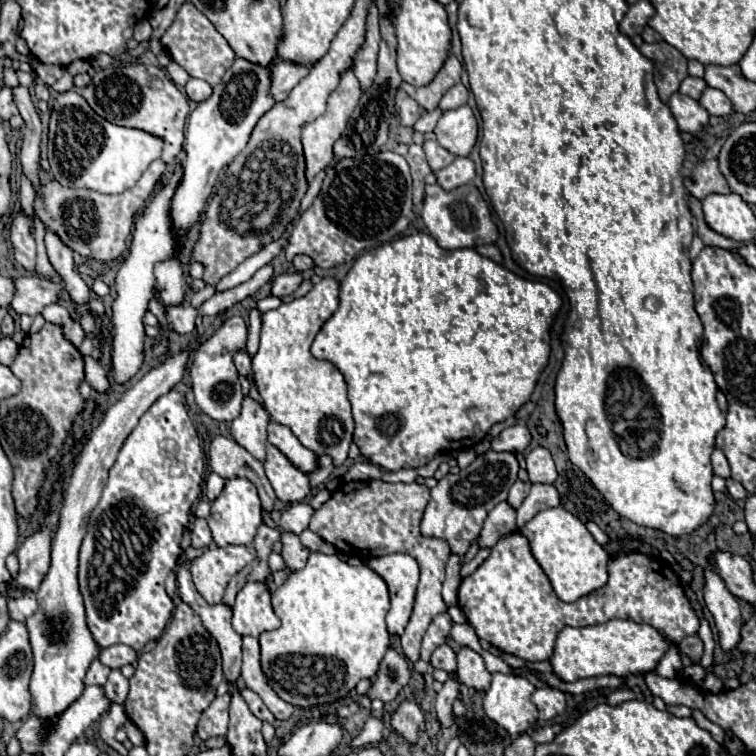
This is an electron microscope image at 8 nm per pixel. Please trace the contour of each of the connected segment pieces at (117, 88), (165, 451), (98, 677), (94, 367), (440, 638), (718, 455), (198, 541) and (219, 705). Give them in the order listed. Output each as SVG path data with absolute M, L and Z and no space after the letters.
M132 65L132 67L110 67L110 69L106 67L96 71L92 83L86 85L80 93L88 101L88 105L106 121L120 127L162 135L164 149L160 159L166 163L176 161L178 153L182 151L184 123L190 113L190 105L186 95L180 93L180 89L172 83L172 79L168 79L164 69L154 65Z
M172 389L140 417L140 423L126 437L116 457L116 463L110 469L110 477L102 491L100 503L90 515L88 531L80 547L78 579L86 605L86 619L96 643L102 649L124 643L142 653L150 641L156 641L162 635L174 611L174 603L164 589L164 581L178 563L182 527L186 527L188 515L198 501L198 495L202 491L202 479L202 439L198 437L186 413L182 395Z
M96 659L96 661L92 661L90 669L86 671L84 683L86 683L86 685L104 685L106 679L108 679L108 673L110 673L110 669Z
M84 357L84 367L86 367L86 381L90 383L90 387L98 393L106 393L110 389L110 381L100 363L92 357Z
M440 613L434 617L434 621L430 623L424 639L422 639L422 651L420 651L420 657L430 657L432 651L440 645L446 643L448 635L450 635L450 629L452 629L454 621L448 613Z
M714 449L712 453L712 467L714 467L714 473L728 479L730 477L730 465L728 465L728 459L724 455L722 449Z
M194 519L192 523L192 545L194 547L208 547L212 545L212 533L206 519Z
M230 693L216 697L214 703L202 713L198 721L198 737L202 741L210 737L224 737L228 731L228 707L230 707Z

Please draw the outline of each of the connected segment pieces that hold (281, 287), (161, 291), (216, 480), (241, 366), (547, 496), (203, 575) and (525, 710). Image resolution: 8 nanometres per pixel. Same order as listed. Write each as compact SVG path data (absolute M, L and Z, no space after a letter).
M292 273L292 275L278 275L274 279L274 285L272 285L272 295L274 297L284 297L284 295L290 295L294 293L302 283L302 275L300 273Z
M178 257L158 263L156 267L156 299L160 299L166 305L180 305L186 291L186 281L182 277L182 265Z
M210 473L206 479L206 497L210 501L214 501L222 493L222 489L224 489L224 479L216 473Z
M240 351L238 355L234 355L234 365L238 369L240 375L244 375L248 381L254 383L254 373L252 373L252 359L248 357L248 353Z
M532 483L528 497L518 507L518 529L522 529L536 513L558 507L558 505L560 505L560 497L558 497L558 491L554 485Z
M252 545L212 547L192 561L192 581L204 601L220 603L228 581L254 559L256 549Z
M494 673L490 689L484 693L484 711L508 733L524 733L538 719L538 709L530 701L534 689L534 683L522 675Z

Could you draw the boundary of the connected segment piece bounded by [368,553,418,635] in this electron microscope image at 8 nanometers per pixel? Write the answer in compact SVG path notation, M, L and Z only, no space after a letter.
M394 553L384 557L370 557L370 567L386 581L390 591L390 611L386 615L388 631L402 635L414 607L418 587L418 563L412 555Z

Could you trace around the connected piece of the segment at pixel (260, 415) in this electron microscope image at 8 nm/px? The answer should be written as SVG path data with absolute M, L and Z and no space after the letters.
M244 397L238 419L232 421L232 437L258 461L266 461L266 425L268 413L254 399Z

